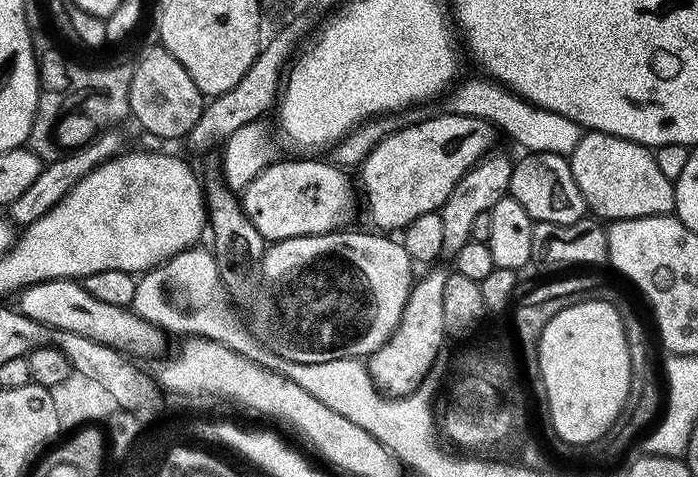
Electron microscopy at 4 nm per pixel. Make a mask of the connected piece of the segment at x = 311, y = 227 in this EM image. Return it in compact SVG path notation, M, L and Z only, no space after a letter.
M280 160L268 164L239 193L246 218L253 223L265 241L275 242L295 236L313 236L335 232L341 227L340 212L348 208L348 176L340 168L324 160Z

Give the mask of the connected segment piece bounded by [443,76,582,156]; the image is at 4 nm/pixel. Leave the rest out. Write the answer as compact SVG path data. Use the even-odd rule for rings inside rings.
M477 77L462 84L457 83L445 95L445 98L447 97L443 108L445 113L454 116L485 119L499 131L501 128L502 131L506 132L527 153L550 152L571 155L574 146L577 145L582 135L582 130L578 124L564 115L554 114L545 108L534 107L533 104L520 96L514 95L496 81Z

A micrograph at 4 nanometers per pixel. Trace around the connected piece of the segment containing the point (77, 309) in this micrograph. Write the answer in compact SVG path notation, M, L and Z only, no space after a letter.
M79 279L71 280L42 280L37 284L29 284L19 289L20 304L18 310L24 316L37 320L39 324L55 330L61 328L61 333L82 334L86 338L94 338L94 342L115 348L121 354L138 356L156 356L164 344L166 332L156 324L144 320L131 307L119 308L110 302L98 302L86 290Z

